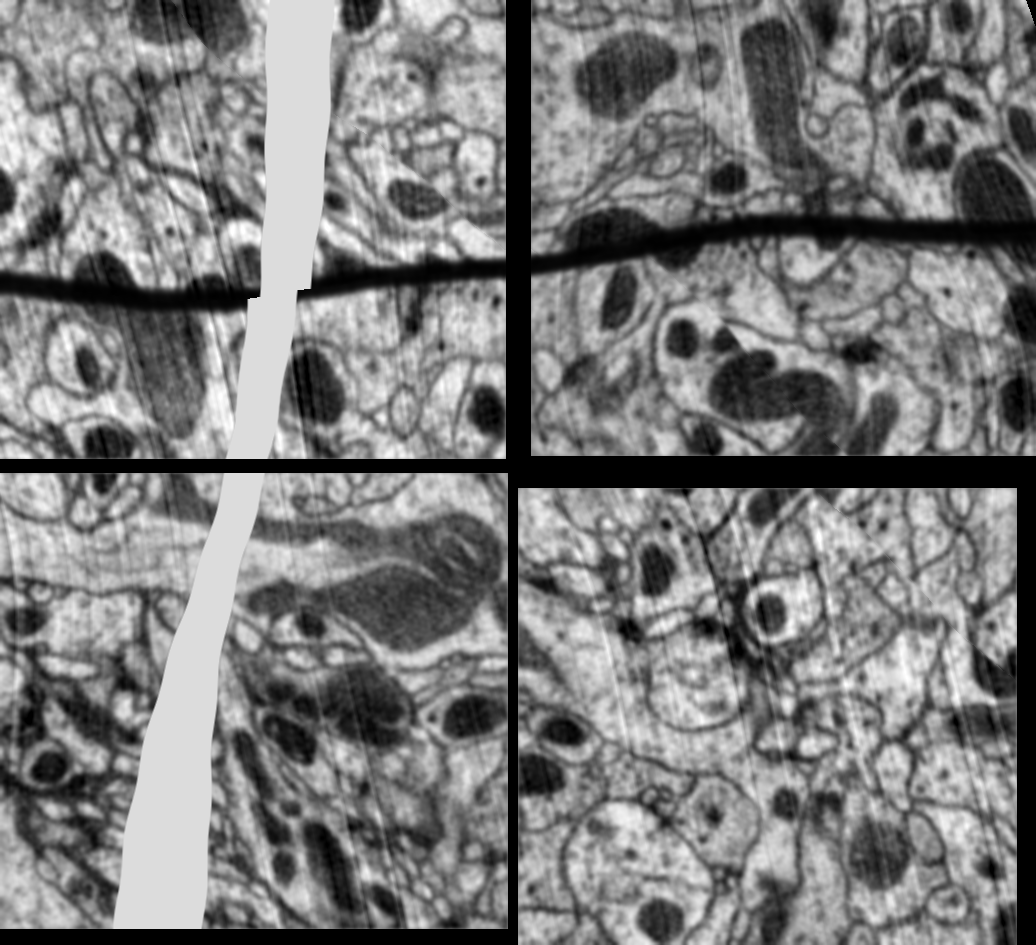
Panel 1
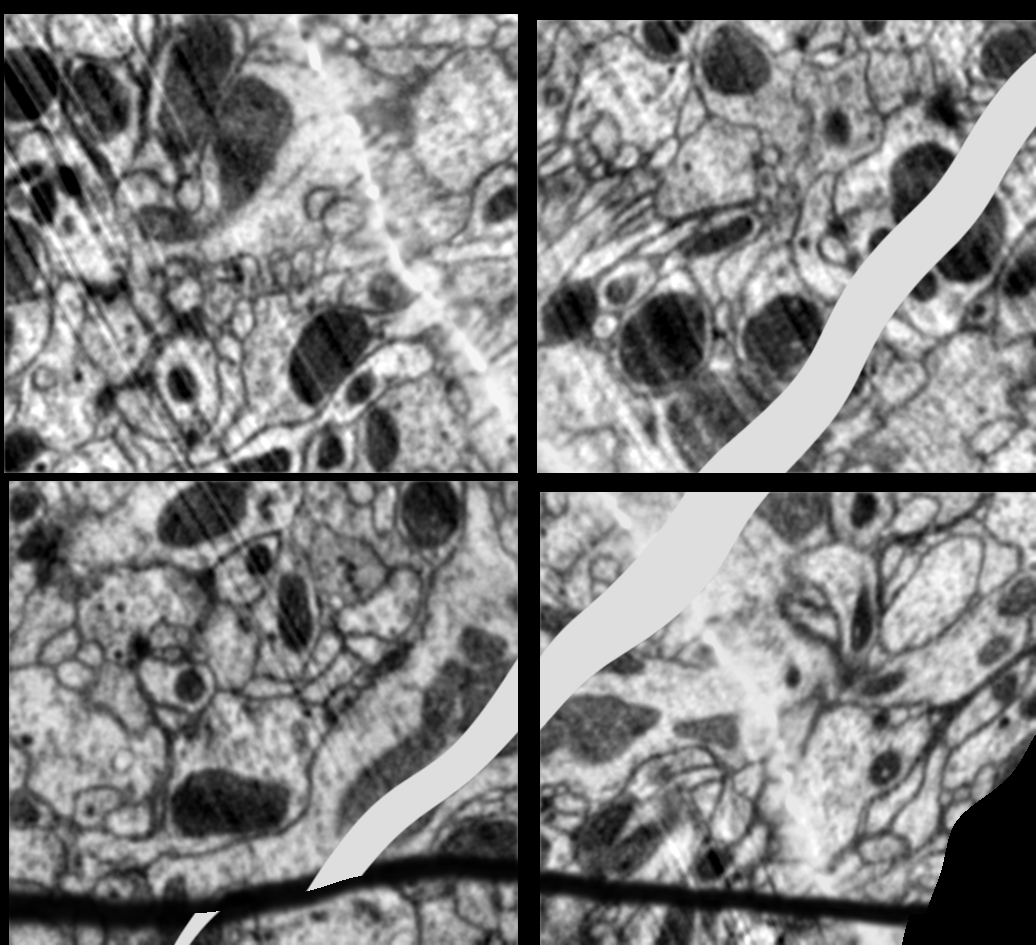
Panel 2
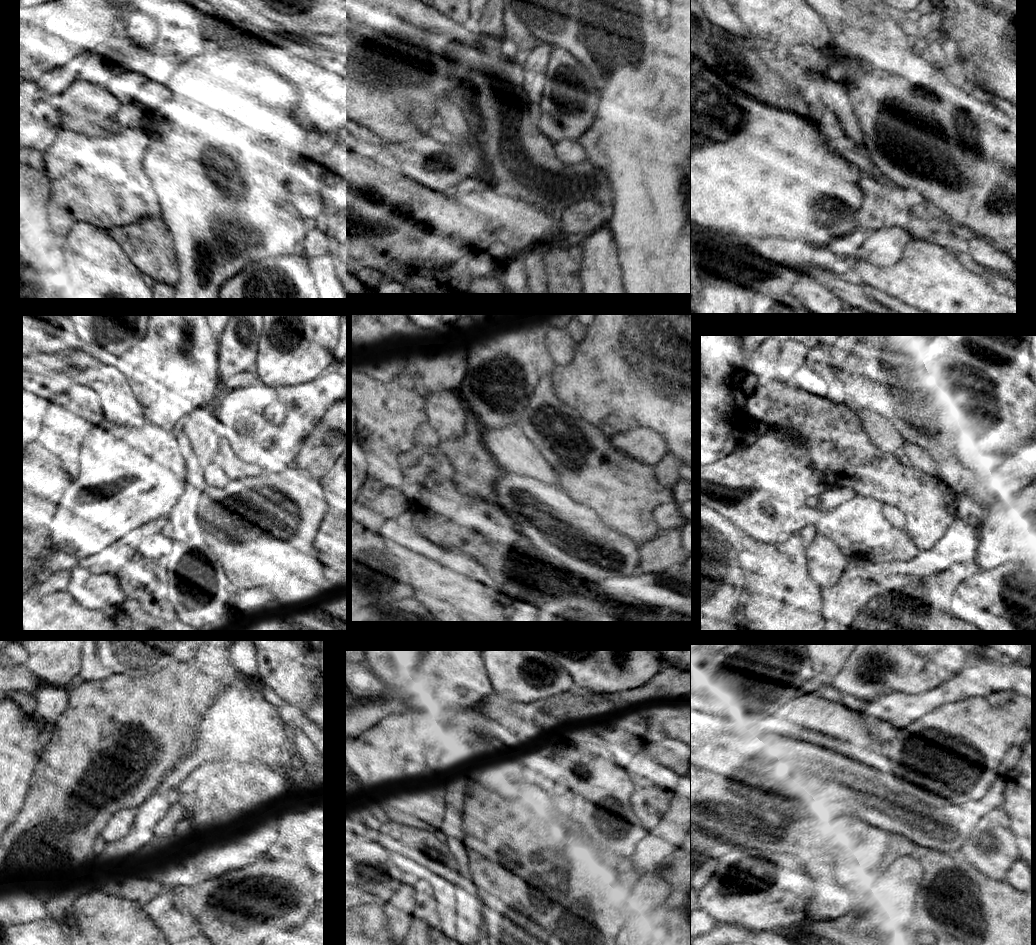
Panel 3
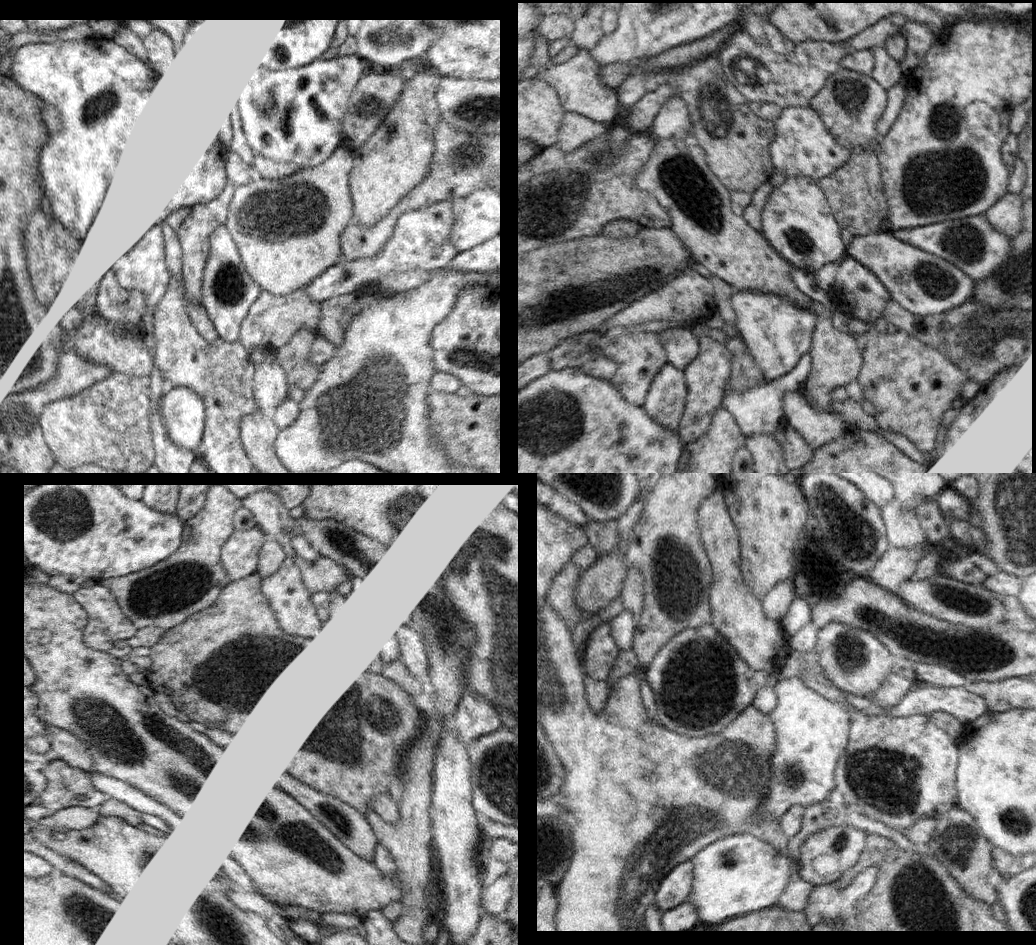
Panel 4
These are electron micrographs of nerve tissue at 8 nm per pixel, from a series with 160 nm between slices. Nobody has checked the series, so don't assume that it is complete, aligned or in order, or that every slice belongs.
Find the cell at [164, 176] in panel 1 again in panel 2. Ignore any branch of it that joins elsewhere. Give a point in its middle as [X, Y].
[675, 235]

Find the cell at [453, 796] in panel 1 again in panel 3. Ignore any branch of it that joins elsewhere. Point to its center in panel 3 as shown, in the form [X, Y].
[400, 911]

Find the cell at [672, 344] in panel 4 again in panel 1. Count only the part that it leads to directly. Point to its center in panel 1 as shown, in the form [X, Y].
[629, 776]

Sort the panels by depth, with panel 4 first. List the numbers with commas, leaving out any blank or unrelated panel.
4, 3, 1, 2

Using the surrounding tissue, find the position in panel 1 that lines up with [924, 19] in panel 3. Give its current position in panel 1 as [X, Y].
[473, 881]

